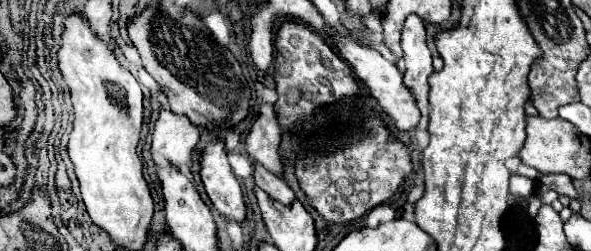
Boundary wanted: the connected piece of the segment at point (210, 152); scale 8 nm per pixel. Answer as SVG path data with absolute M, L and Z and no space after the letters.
M211 140L201 150L201 180L209 200L213 202L219 214L241 222L245 218L245 202L241 184L235 178L229 162L223 140Z

